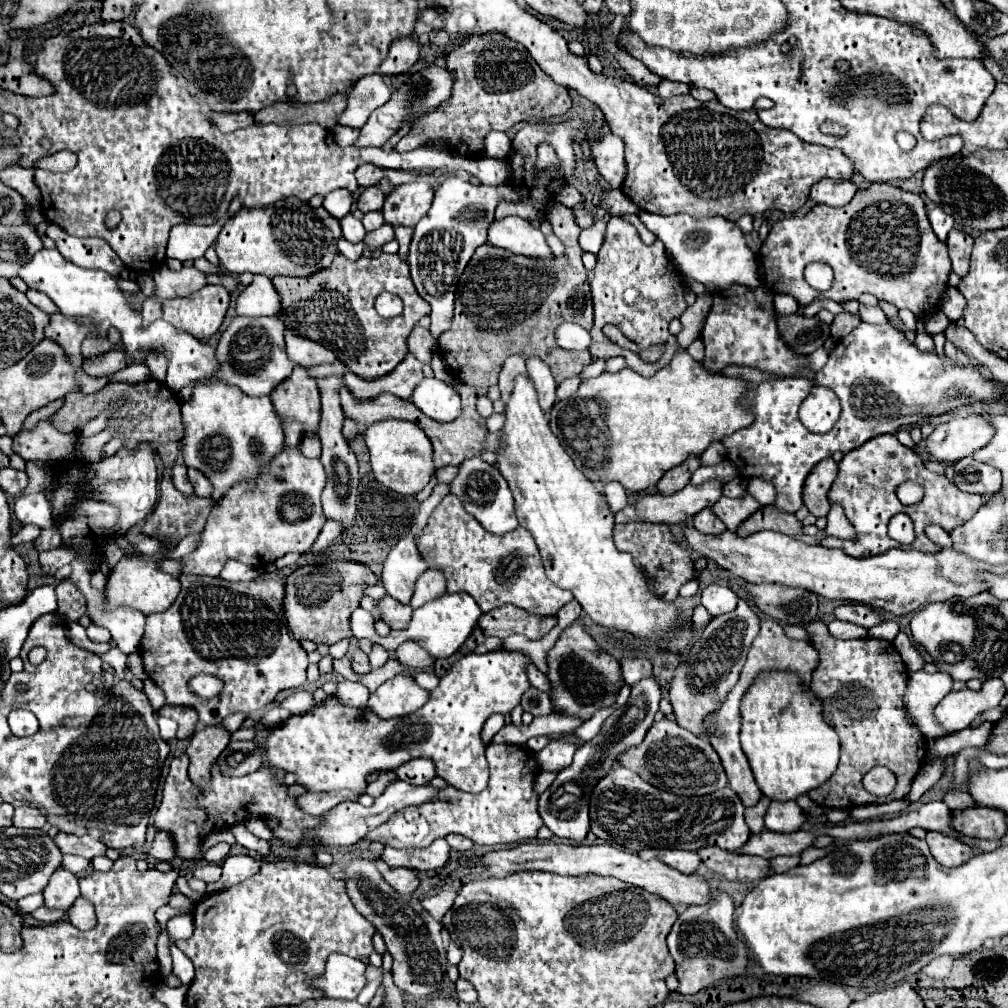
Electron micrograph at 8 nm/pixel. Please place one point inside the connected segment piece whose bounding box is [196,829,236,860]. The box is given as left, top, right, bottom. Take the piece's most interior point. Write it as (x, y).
(217, 836)

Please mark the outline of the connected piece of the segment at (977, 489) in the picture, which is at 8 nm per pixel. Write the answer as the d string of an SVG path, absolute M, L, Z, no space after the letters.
M962 458L954 464L954 484L972 494L996 494L1000 490L1000 470L974 458Z

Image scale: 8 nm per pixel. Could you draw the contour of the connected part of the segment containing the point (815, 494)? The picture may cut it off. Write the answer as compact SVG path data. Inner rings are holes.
M824 458L808 474L802 496L804 496L804 506L810 510L810 514L814 514L818 518L828 514L830 504L828 504L826 496L828 496L832 482L836 480L836 474L838 474L838 464L832 458Z

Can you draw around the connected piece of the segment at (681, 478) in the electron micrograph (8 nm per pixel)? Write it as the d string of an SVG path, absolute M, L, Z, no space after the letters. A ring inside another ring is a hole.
M692 456L692 458L690 458L688 462L684 462L682 466L676 466L676 468L672 468L672 470L668 470L668 472L662 476L662 480L658 482L658 486L656 486L658 494L674 494L674 492L682 490L682 488L690 482L692 472L698 470L698 468L700 468L700 460Z

